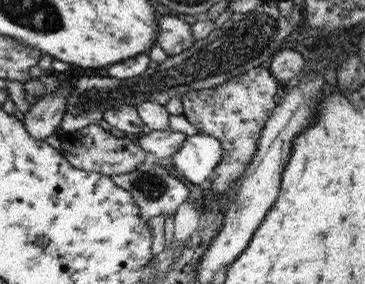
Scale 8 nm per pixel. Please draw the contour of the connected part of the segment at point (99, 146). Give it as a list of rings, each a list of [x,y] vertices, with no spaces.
[[[92,124],[75,132],[59,133],[61,148],[59,151],[77,168],[84,168],[85,171],[101,172],[110,177],[131,173],[139,167],[145,159],[145,150],[129,138],[116,137],[107,131],[106,127],[99,127]]]

